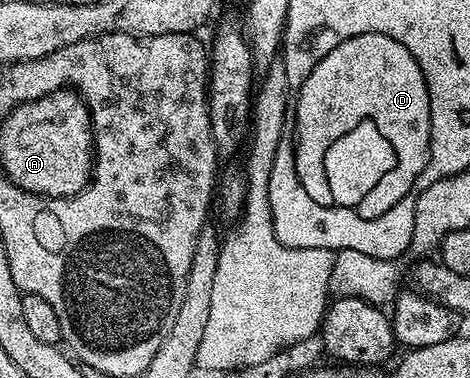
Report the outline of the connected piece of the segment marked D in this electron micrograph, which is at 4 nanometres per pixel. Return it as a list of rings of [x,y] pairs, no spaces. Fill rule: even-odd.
[[[363,33],[361,37],[351,37],[349,41],[341,41],[341,45],[337,45],[337,49],[333,49],[332,52],[327,53],[325,57],[321,57],[321,61],[317,61],[317,65],[313,67],[313,73],[309,73],[309,77],[305,77],[305,85],[301,85],[301,89],[294,96],[293,123],[294,119],[296,145],[295,147],[293,146],[293,154],[295,157],[295,164],[297,165],[297,177],[301,181],[305,193],[309,193],[309,197],[313,197],[313,201],[317,201],[326,207],[337,206],[357,208],[359,215],[366,219],[381,217],[381,213],[393,209],[393,205],[397,205],[397,201],[401,201],[401,197],[412,194],[417,177],[421,173],[421,169],[425,169],[427,157],[431,154],[431,110],[429,109],[429,89],[425,85],[425,77],[421,73],[421,65],[417,65],[413,53],[409,53],[409,49],[405,49],[405,45],[401,45],[401,41],[393,41],[393,37],[385,37],[381,33]],[[362,123],[372,123],[375,127],[359,127]],[[378,135],[387,142],[387,147],[373,148],[364,159],[356,161],[355,167],[350,167],[350,165],[347,164],[347,150],[359,151],[363,147],[363,139],[375,139]]]

